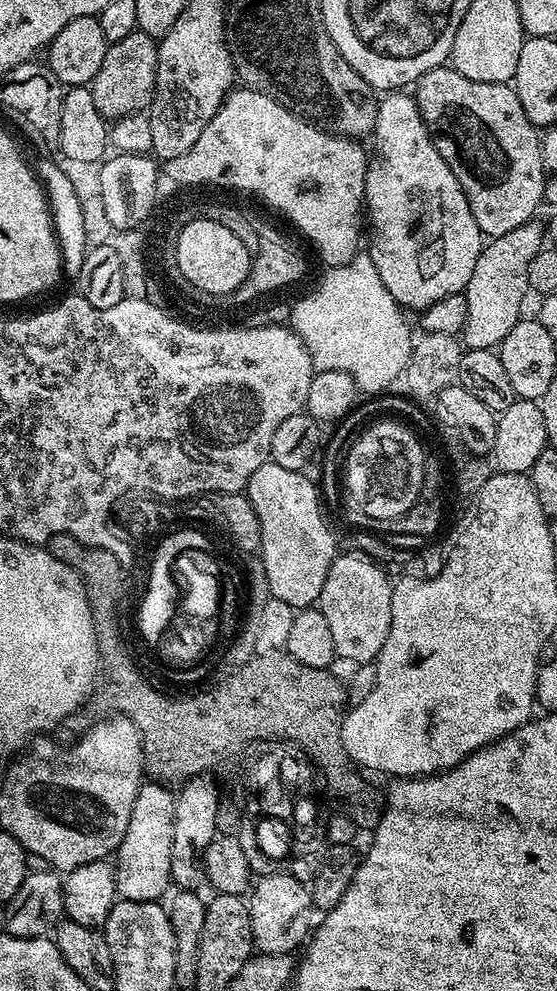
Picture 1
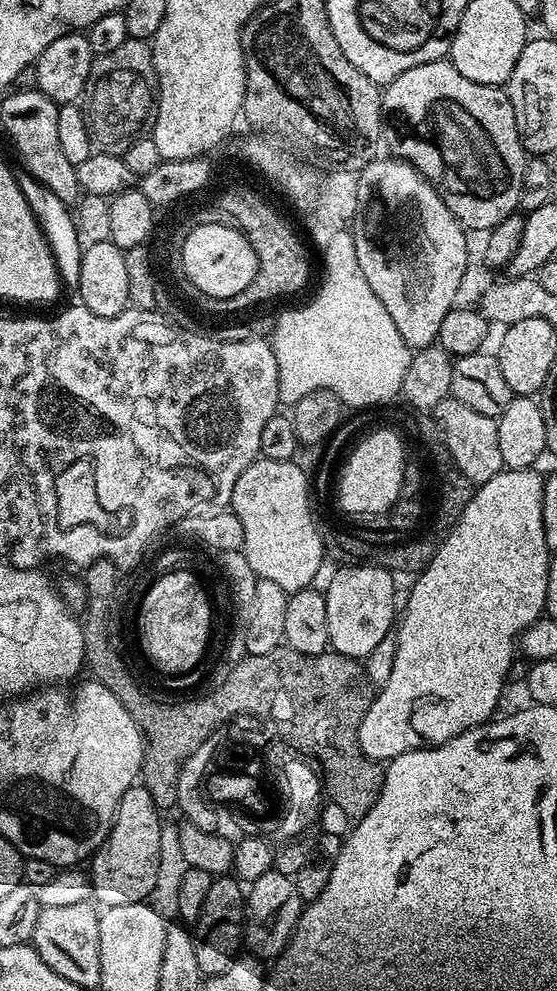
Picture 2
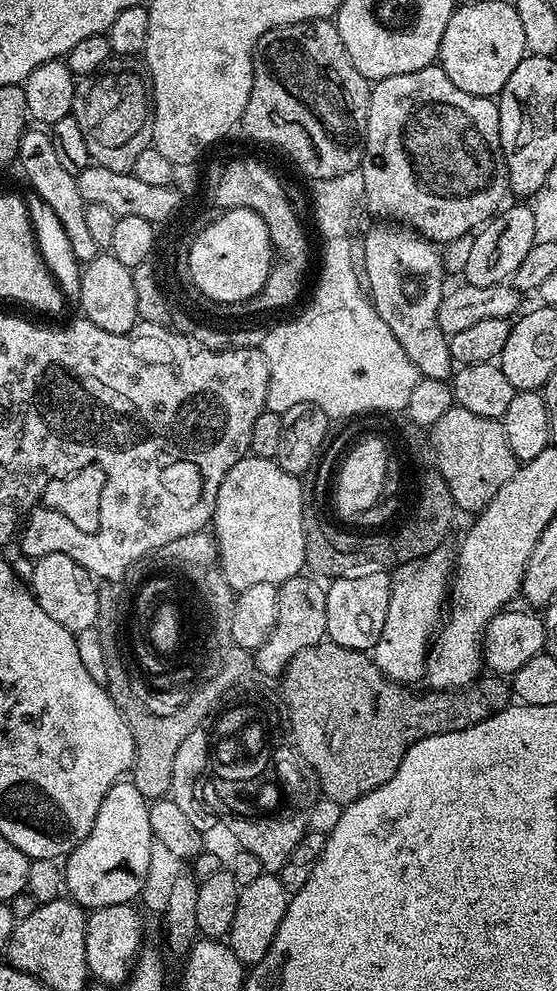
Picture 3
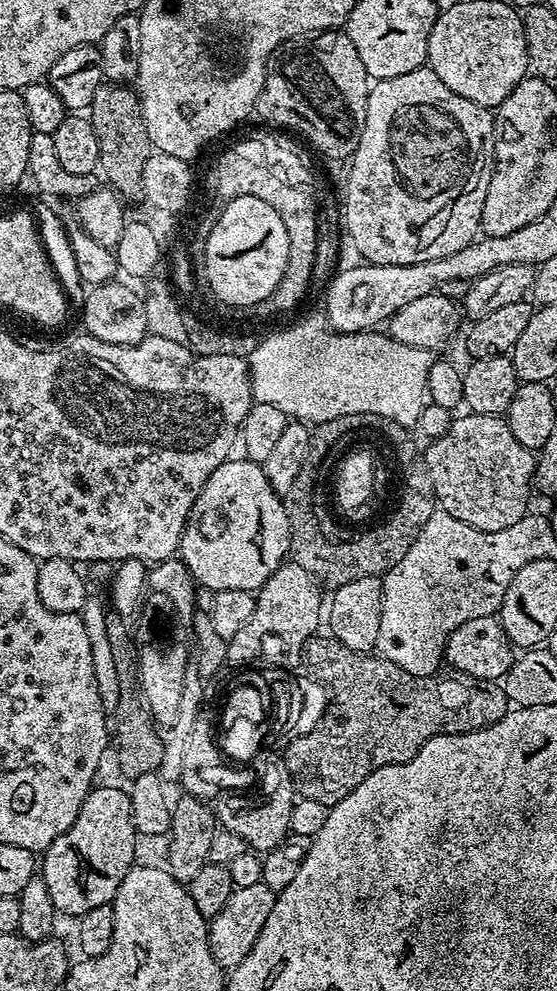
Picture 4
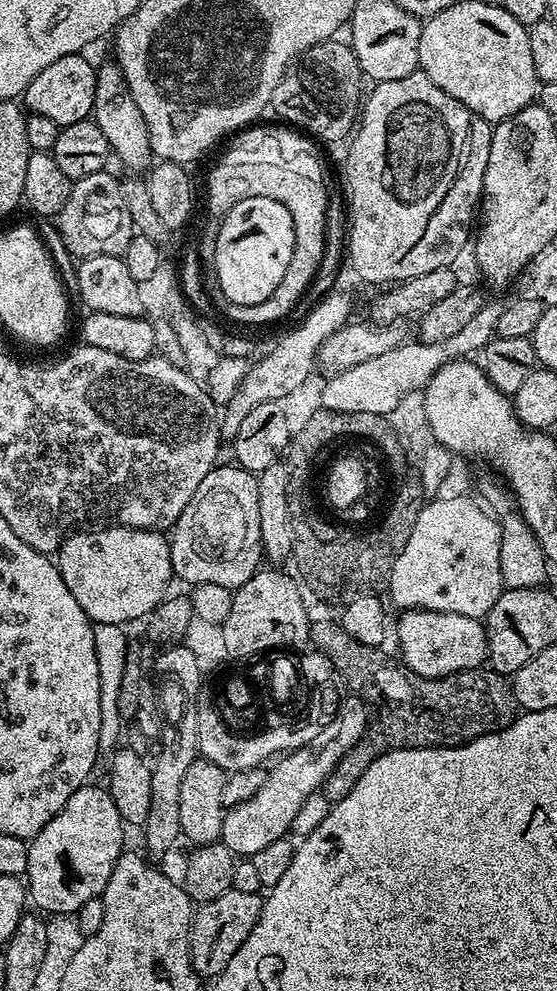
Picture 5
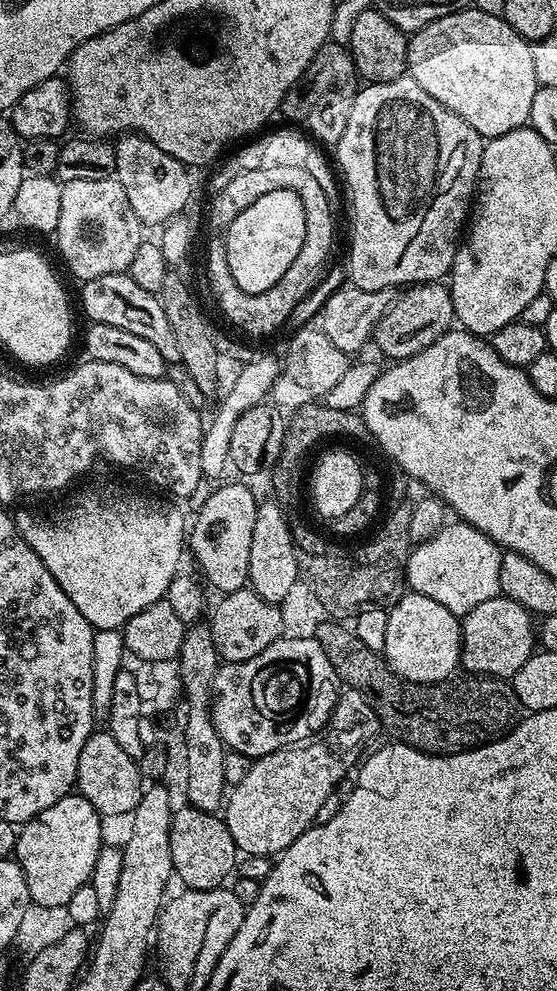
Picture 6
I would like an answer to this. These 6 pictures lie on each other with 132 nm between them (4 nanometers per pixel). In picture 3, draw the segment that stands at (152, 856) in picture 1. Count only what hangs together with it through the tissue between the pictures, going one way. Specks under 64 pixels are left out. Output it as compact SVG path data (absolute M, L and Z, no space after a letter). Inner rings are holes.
M121 778L110 786L102 806L98 806L98 818L94 818L90 834L86 834L84 841L74 851L68 853L62 864L63 887L67 895L81 908L91 910L115 904L132 904L135 896L143 890L144 879L152 868L152 848L154 849L149 803L142 790L138 790L138 786L134 786L131 779Z

